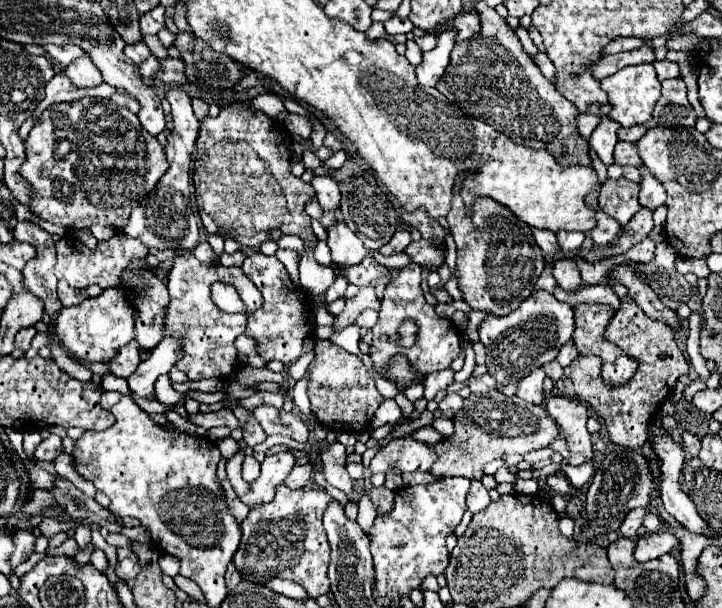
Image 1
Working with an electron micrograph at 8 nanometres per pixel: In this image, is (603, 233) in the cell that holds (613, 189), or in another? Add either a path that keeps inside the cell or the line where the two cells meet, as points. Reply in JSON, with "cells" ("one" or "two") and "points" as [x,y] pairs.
{"cells":"two","points":[[599,209],[602,209],[610,218],[613,218],[616,222],[618,222],[618,224],[621,226],[621,229]]}

